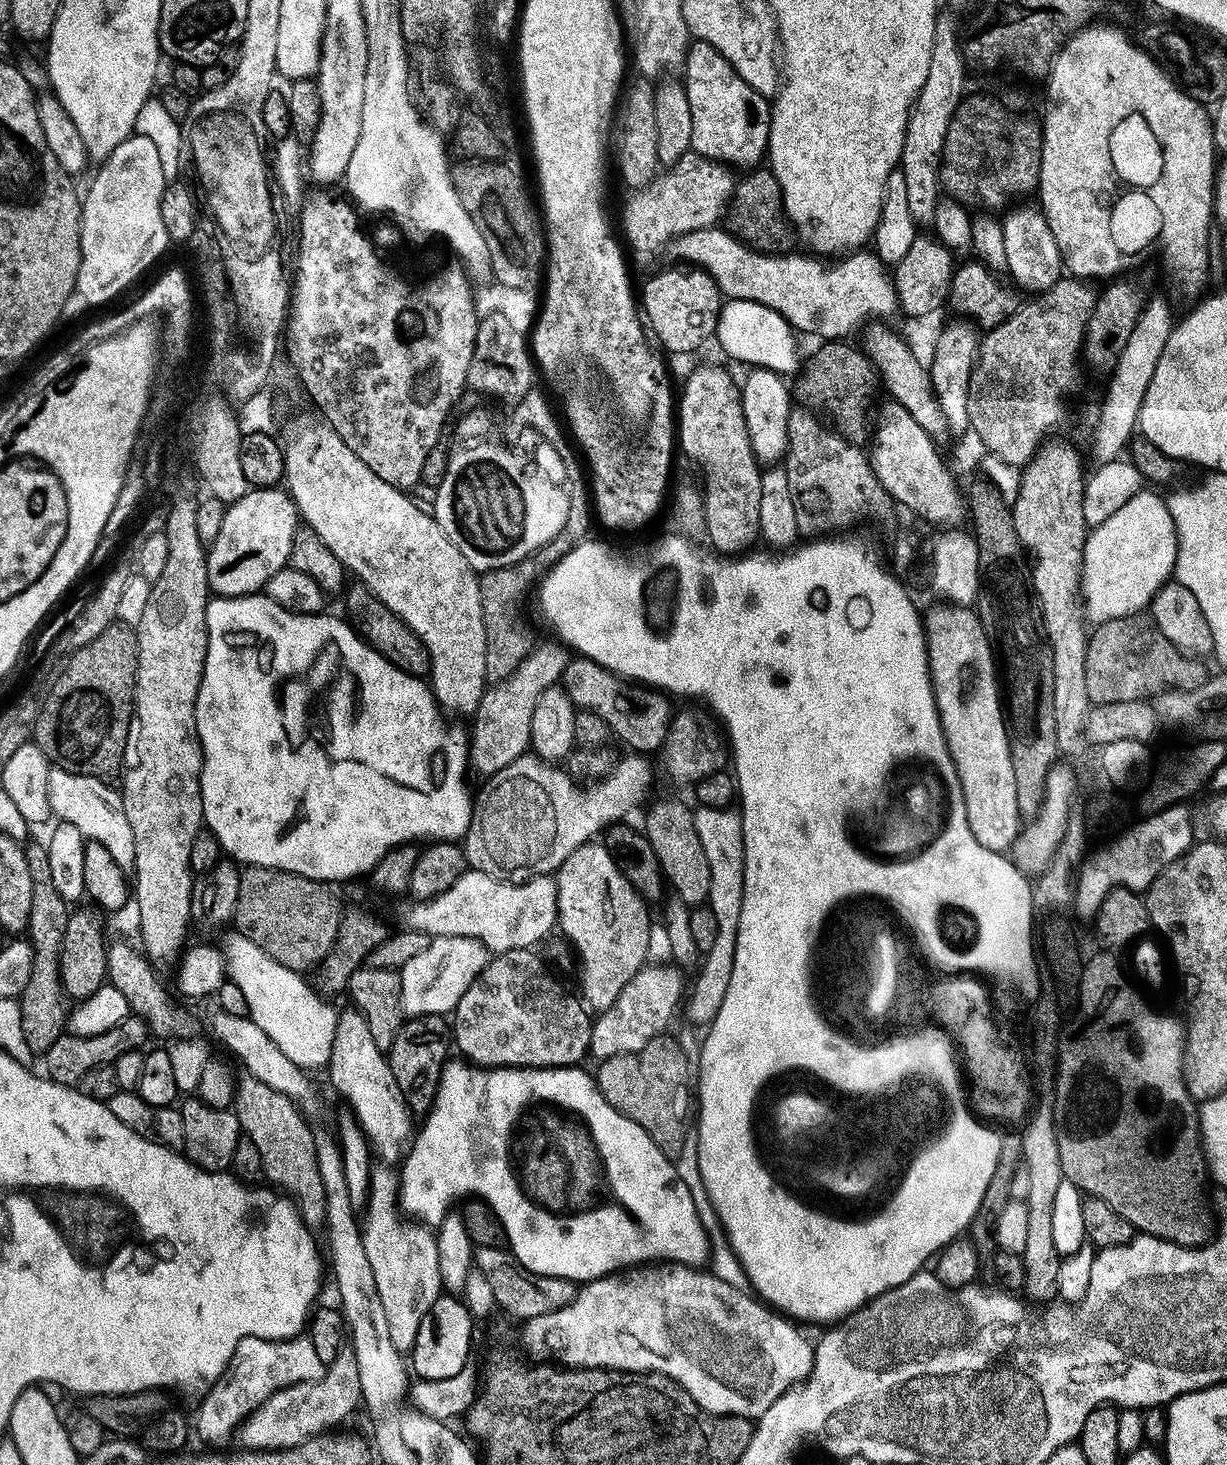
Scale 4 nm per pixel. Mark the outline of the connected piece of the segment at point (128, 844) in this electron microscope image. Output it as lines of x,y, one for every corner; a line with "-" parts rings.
53,767
48,774
50,806
52,810
58,810
58,814
62,814
63,823
73,824
79,830
81,837
101,843
110,852
110,857
117,866
128,874
136,867
134,834
130,830
130,822
118,799
117,789
107,788
104,784
107,783
99,776
83,776

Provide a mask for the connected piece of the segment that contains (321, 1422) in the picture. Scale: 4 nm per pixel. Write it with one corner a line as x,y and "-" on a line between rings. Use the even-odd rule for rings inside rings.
341,1350
338,1358
327,1365
320,1380
302,1382
275,1392
244,1420
236,1438
243,1449
293,1448
305,1444
313,1436
335,1429
332,1427
342,1423
361,1402
355,1354
351,1350

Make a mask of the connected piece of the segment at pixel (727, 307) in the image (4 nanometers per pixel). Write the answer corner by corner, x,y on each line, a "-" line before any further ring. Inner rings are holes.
728,300
720,309
720,317
716,323
716,331
714,333
715,343
720,343
721,350
730,359
750,362
749,364
761,364
771,372
781,374
787,374
787,372
792,371
792,373
795,373
801,363
802,356
796,353
795,338
797,339
792,325
783,316
777,314
773,308
767,308
758,302
750,302
749,300

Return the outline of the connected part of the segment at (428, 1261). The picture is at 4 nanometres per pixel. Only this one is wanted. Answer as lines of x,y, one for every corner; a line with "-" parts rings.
379,1167
371,1169
368,1203
362,1212
362,1233
366,1255
371,1269
374,1270
378,1295
382,1298
383,1309
386,1310
390,1341
401,1354
408,1354
414,1346
418,1326
422,1326
422,1318
426,1318
426,1310
430,1310
430,1306
434,1306
434,1302
442,1295
437,1233
420,1222
400,1220
397,1195
400,1182
397,1173
391,1172
391,1167

